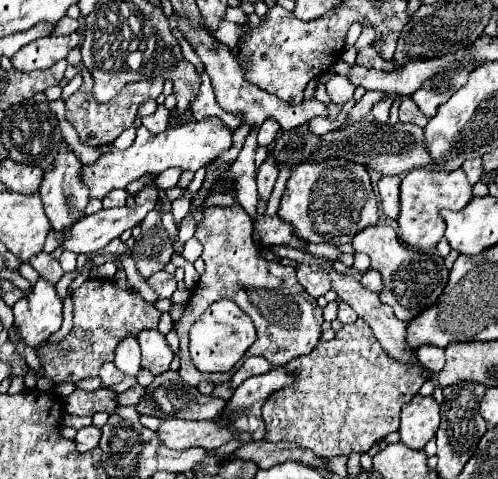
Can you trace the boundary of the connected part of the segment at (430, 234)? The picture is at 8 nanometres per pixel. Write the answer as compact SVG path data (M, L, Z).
M426 168L410 170L400 186L400 214L396 218L404 244L414 250L434 248L446 230L446 222L442 220L440 210L442 208L462 210L470 200L472 200L472 186L460 168L450 174Z

